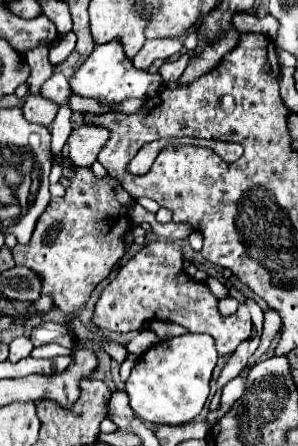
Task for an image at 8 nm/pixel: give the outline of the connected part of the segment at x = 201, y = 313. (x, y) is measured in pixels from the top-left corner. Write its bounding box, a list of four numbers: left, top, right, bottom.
[92,241,252,355]

